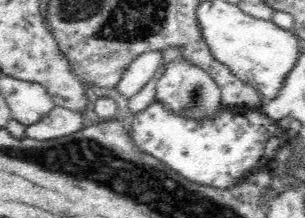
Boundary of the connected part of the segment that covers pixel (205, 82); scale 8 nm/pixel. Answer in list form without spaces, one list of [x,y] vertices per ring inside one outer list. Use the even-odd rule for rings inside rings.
[[[177,59],[166,65],[164,73],[157,79],[156,86],[154,86],[156,102],[162,104],[175,116],[194,119],[194,121],[218,118],[222,114],[224,106],[221,102],[221,93],[218,83],[215,83],[206,71],[202,71],[200,67],[188,61]]]

